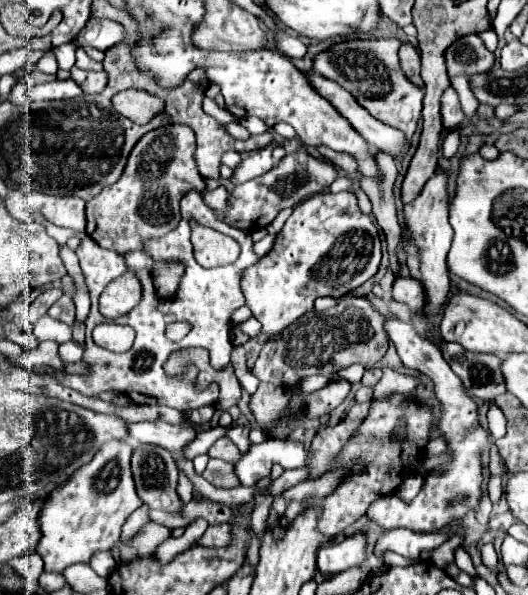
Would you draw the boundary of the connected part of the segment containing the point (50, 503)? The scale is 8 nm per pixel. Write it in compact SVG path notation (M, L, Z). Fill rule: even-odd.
M110 441L102 445L90 463L82 465L46 497L38 519L42 539L36 549L44 559L46 571L64 571L70 565L88 563L92 553L112 549L118 543L124 521L142 505L130 473L130 455L130 443Z

